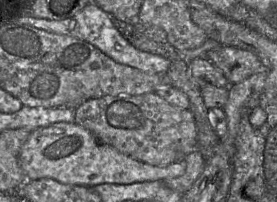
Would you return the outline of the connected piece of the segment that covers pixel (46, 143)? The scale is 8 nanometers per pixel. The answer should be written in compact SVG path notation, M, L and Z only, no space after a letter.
M58 122L31 131L19 153L19 164L27 180L51 178L63 184L96 186L104 183L132 184L177 178L185 173L184 160L167 166L153 166L99 142L76 122Z

